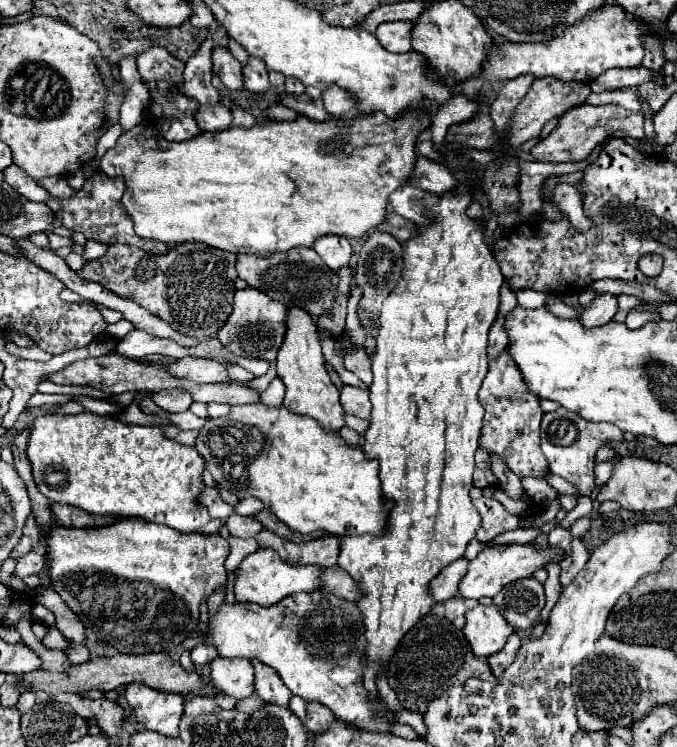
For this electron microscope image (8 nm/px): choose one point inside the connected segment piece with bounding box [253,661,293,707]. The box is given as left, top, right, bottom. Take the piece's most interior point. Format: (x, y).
(269, 688)

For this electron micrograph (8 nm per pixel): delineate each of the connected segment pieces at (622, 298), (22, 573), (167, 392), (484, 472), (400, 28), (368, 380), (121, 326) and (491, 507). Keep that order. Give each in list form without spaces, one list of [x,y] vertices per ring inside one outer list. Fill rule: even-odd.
[[[619,295],[617,296],[619,310],[629,312],[635,307],[643,305],[643,301],[630,295]]]
[[[29,551],[27,555],[17,559],[17,569],[15,575],[17,577],[27,577],[27,575],[39,575],[41,569],[45,567],[45,557],[37,551]]]
[[[163,389],[159,391],[159,407],[169,413],[183,413],[194,402],[193,398],[183,389]]]
[[[477,449],[475,453],[475,473],[473,473],[473,485],[475,487],[489,487],[489,485],[497,485],[497,477],[491,471],[491,461],[485,449]]]
[[[391,21],[391,23],[379,25],[375,31],[375,37],[391,53],[409,53],[411,27],[413,27],[413,21]]]
[[[357,349],[345,355],[345,367],[353,371],[367,387],[373,383],[373,373],[371,373],[371,359],[365,353],[365,349]]]
[[[122,319],[117,323],[109,324],[105,330],[105,334],[116,339],[121,339],[129,334],[133,329],[135,328],[131,323],[129,323],[129,321]]]
[[[481,497],[481,499],[473,501],[473,505],[481,515],[481,525],[479,525],[475,537],[483,543],[491,543],[497,535],[521,528],[520,519],[507,513],[505,507],[491,497]]]

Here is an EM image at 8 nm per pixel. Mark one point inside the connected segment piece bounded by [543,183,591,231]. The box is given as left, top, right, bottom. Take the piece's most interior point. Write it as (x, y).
(567, 198)

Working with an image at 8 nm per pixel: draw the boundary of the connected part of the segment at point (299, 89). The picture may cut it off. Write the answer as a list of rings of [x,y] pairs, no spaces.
[[[287,77],[287,79],[285,79],[285,91],[287,91],[289,95],[299,97],[299,95],[305,93],[305,85],[303,85],[301,81],[297,81],[295,77]]]

